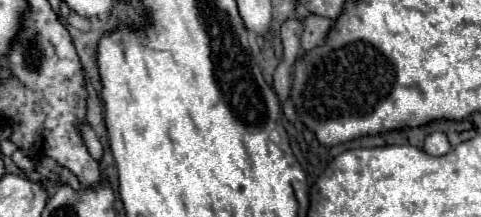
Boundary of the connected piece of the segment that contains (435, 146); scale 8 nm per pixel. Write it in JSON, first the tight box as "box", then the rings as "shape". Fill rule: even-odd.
{"box":[424,133,450,157],"shape":[[[432,133],[426,137],[424,141],[424,151],[428,155],[434,155],[434,157],[440,157],[440,155],[446,155],[450,151],[450,145],[448,145],[448,139],[444,133]]]}

